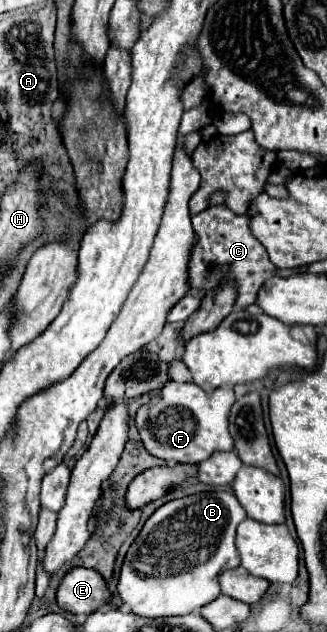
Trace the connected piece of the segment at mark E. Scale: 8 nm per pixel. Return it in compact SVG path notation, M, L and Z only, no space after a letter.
M71 568L59 582L55 600L59 608L71 614L91 614L103 604L109 604L109 590L101 574L89 568Z

